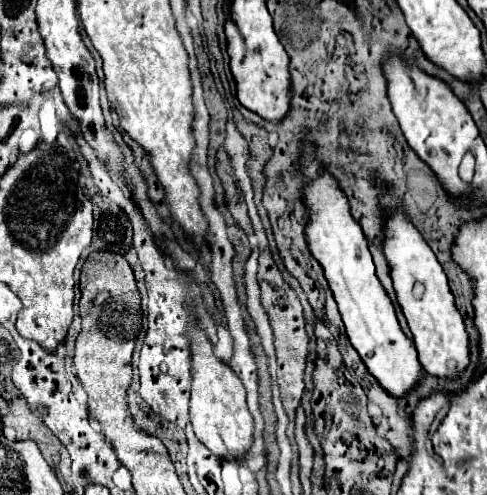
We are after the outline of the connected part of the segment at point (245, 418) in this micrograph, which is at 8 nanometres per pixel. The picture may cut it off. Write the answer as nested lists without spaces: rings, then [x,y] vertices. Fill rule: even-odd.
[[[194,324],[192,334],[192,398],[190,398],[190,420],[196,438],[206,444],[206,448],[220,460],[230,456],[232,460],[242,460],[254,442],[254,420],[246,408],[246,390],[236,378],[234,370],[226,366],[212,352],[212,344],[206,334]]]

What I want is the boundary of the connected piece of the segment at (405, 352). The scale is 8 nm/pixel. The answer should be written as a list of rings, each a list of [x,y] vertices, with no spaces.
[[[304,144],[302,166],[310,178],[310,184],[304,188],[304,204],[310,218],[306,226],[306,238],[312,256],[322,264],[330,282],[334,300],[346,326],[346,334],[366,364],[368,372],[378,380],[380,388],[394,398],[404,398],[422,380],[422,366],[418,362],[414,342],[402,332],[392,300],[374,274],[374,262],[368,252],[366,238],[358,222],[350,216],[344,192],[338,188],[332,174],[326,170],[320,172],[322,166],[312,154],[312,144]]]

